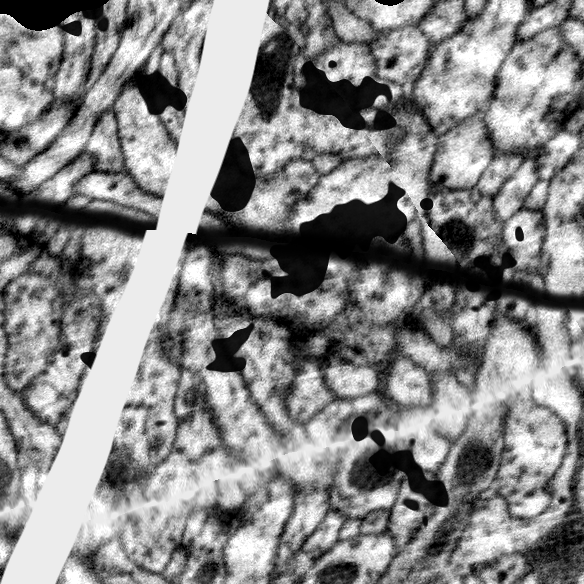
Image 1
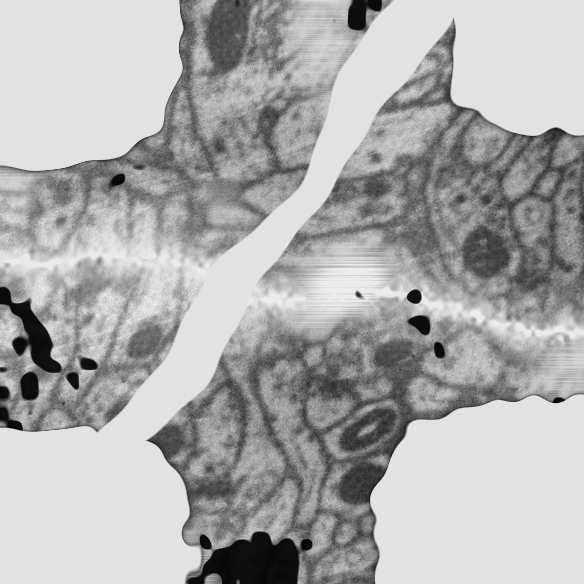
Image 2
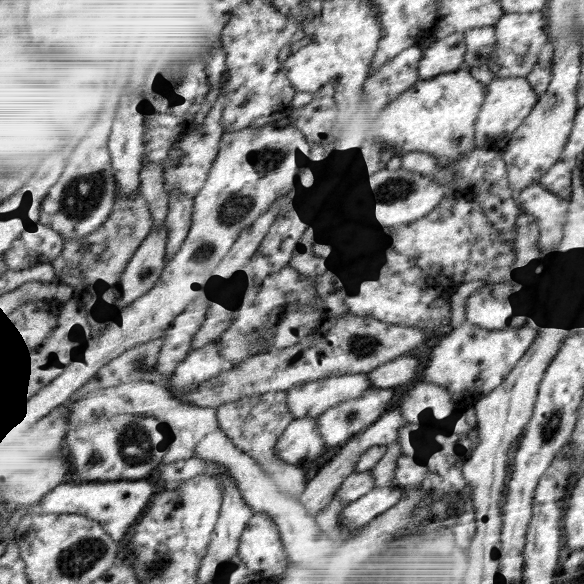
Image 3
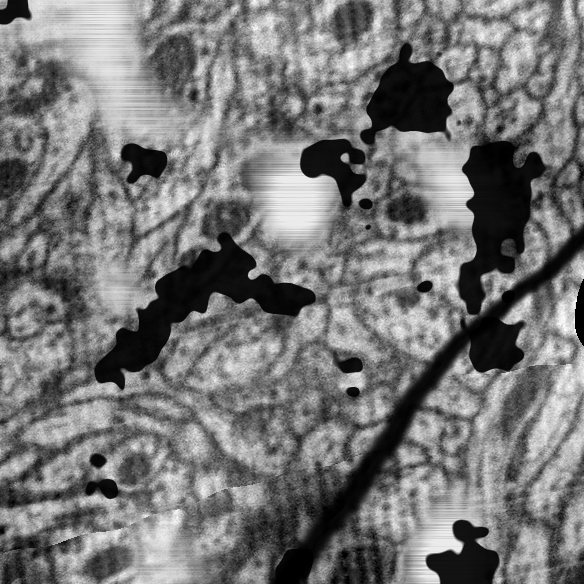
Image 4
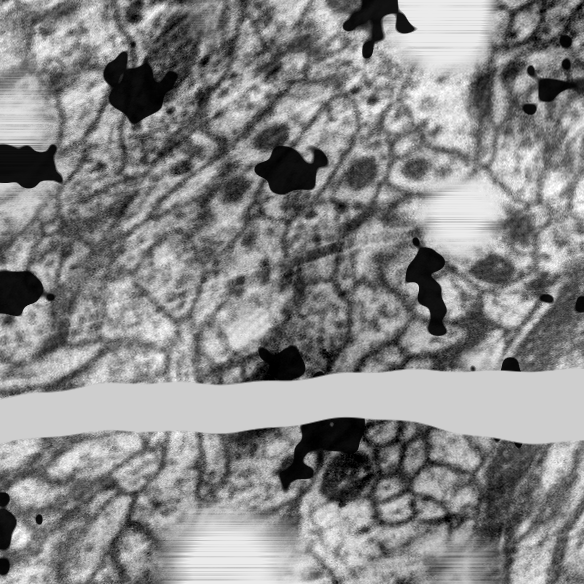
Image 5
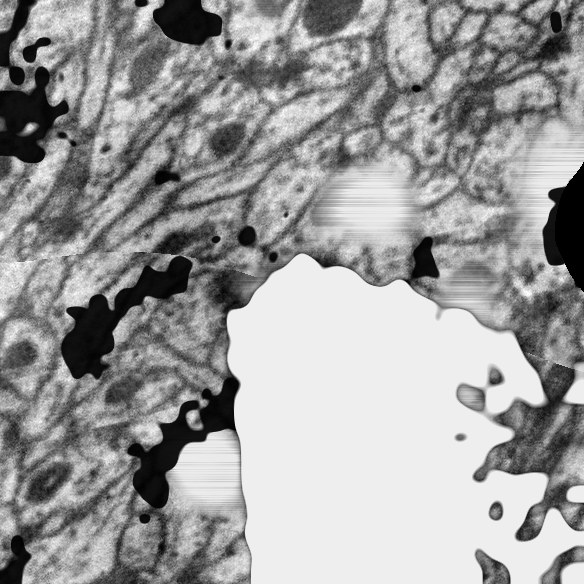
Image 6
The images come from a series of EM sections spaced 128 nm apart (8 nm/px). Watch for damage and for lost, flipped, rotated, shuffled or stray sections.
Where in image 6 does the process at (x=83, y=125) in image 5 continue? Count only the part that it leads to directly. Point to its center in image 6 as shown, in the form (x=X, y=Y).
(x=70, y=81)

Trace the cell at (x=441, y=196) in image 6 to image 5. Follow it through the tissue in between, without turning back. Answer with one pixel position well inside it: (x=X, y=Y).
(x=429, y=171)

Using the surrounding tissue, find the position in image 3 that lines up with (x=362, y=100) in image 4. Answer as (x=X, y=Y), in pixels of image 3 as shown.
(x=365, y=86)

